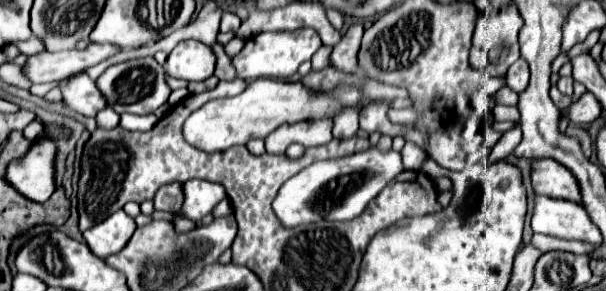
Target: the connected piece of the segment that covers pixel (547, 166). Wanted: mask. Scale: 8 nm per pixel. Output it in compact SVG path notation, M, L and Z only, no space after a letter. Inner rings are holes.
M540 159L534 163L532 185L538 195L546 195L552 199L566 199L582 205L578 179L556 159Z

